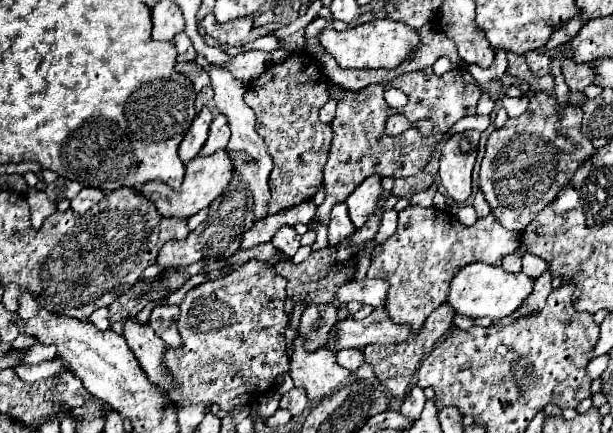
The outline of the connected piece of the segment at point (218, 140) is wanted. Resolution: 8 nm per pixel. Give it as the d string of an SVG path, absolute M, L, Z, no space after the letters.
M216 116L212 126L210 126L210 136L206 140L206 144L202 146L202 150L198 152L200 156L212 156L218 150L224 150L228 146L230 140L230 128L226 124L228 120L224 120L224 116Z

